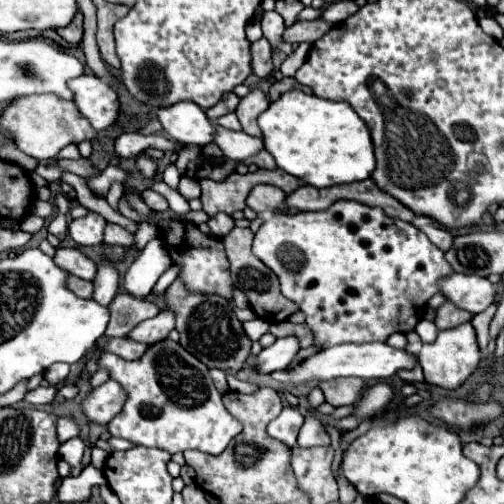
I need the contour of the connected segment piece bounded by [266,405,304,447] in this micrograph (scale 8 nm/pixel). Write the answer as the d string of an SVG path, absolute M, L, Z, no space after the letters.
M286 405L282 409L282 413L268 425L268 435L286 443L288 447L294 447L296 443L296 437L298 437L298 431L304 423L304 417L302 413L298 411L298 407L292 407L292 405Z

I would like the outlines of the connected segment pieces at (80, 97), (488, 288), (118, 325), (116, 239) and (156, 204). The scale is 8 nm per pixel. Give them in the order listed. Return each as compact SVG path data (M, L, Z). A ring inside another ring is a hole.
M80 75L68 81L68 87L74 93L78 111L90 121L96 131L108 129L118 119L118 95L98 77Z
M452 273L448 277L442 277L440 291L456 307L466 309L470 313L484 311L496 295L496 287L488 279L464 273Z
M118 293L112 299L112 303L108 305L108 309L110 309L110 323L106 329L108 337L124 337L140 321L150 319L160 311L148 299L140 299L140 297L134 297L130 293Z
M108 223L106 225L106 231L104 231L104 243L108 245L130 245L130 233L126 233L120 225L116 223Z
M150 189L142 191L142 199L144 199L144 201L148 203L148 207L154 209L154 211L166 211L166 209L168 209L168 201L166 201L160 193L154 193L154 191L150 191Z

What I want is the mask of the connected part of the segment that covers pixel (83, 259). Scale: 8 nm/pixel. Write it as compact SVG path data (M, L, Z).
M60 247L54 255L54 261L58 267L68 271L70 275L76 275L80 279L92 281L96 275L96 265L92 259L88 259L80 249L76 247Z

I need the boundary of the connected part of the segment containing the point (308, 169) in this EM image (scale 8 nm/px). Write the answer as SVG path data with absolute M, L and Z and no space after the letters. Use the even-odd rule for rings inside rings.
M292 89L290 93L284 93L280 99L270 103L270 107L258 117L258 125L264 137L264 147L274 157L276 165L282 171L298 177L302 183L314 187L330 187L368 179L374 171L374 149L368 127L346 101L336 103L330 99L308 95L300 89Z

